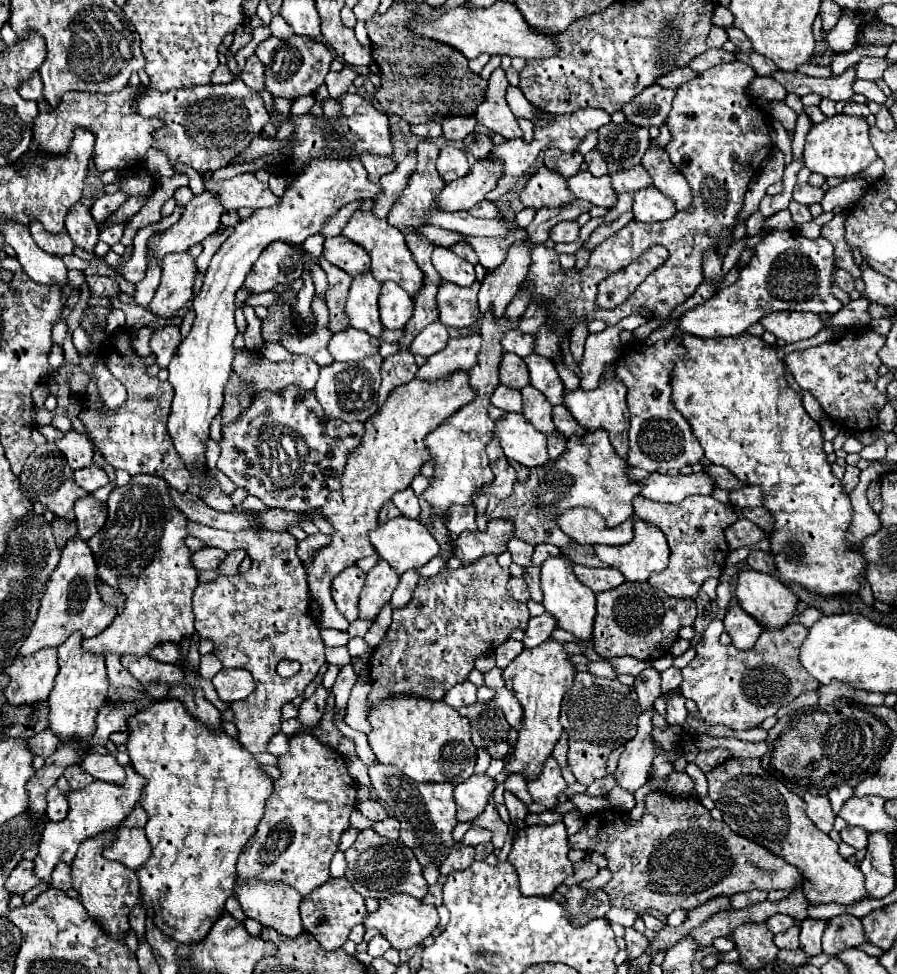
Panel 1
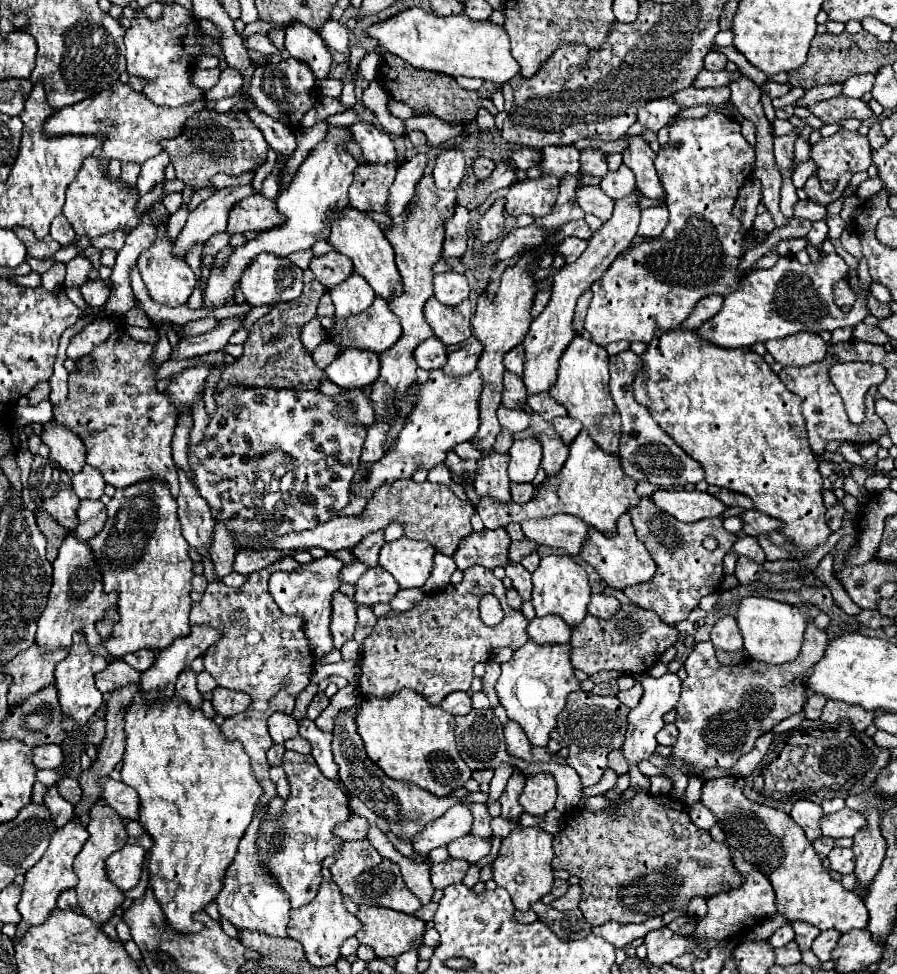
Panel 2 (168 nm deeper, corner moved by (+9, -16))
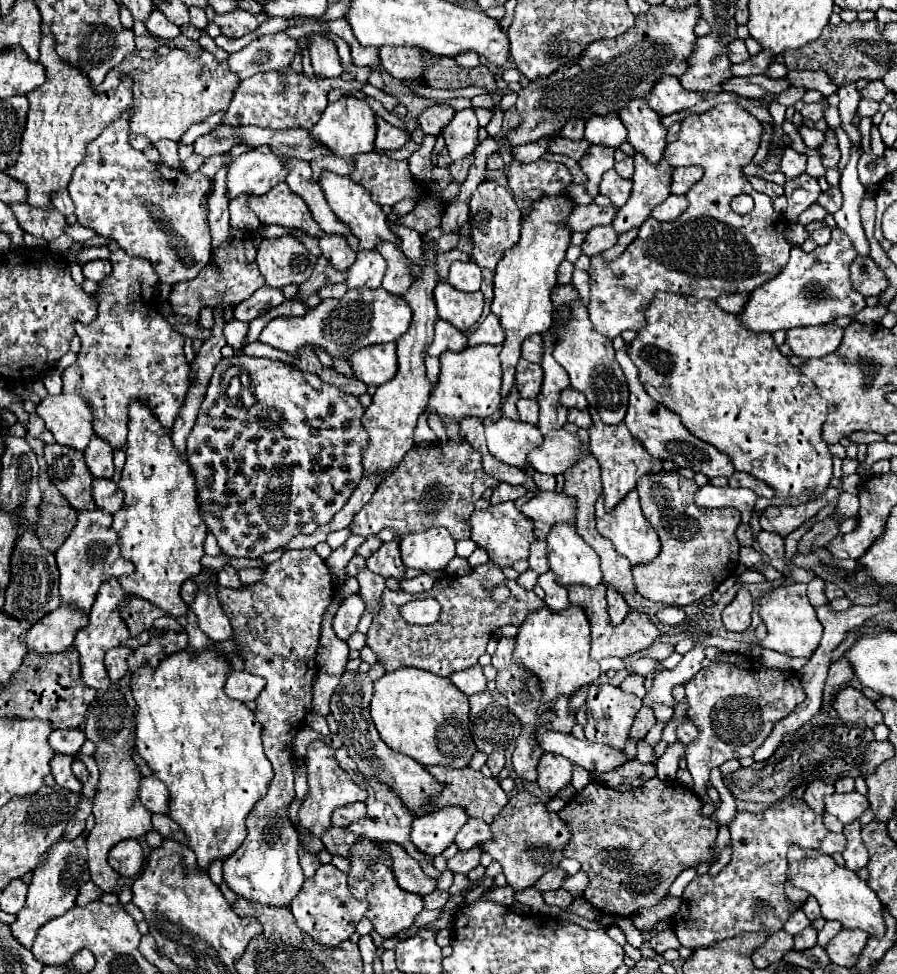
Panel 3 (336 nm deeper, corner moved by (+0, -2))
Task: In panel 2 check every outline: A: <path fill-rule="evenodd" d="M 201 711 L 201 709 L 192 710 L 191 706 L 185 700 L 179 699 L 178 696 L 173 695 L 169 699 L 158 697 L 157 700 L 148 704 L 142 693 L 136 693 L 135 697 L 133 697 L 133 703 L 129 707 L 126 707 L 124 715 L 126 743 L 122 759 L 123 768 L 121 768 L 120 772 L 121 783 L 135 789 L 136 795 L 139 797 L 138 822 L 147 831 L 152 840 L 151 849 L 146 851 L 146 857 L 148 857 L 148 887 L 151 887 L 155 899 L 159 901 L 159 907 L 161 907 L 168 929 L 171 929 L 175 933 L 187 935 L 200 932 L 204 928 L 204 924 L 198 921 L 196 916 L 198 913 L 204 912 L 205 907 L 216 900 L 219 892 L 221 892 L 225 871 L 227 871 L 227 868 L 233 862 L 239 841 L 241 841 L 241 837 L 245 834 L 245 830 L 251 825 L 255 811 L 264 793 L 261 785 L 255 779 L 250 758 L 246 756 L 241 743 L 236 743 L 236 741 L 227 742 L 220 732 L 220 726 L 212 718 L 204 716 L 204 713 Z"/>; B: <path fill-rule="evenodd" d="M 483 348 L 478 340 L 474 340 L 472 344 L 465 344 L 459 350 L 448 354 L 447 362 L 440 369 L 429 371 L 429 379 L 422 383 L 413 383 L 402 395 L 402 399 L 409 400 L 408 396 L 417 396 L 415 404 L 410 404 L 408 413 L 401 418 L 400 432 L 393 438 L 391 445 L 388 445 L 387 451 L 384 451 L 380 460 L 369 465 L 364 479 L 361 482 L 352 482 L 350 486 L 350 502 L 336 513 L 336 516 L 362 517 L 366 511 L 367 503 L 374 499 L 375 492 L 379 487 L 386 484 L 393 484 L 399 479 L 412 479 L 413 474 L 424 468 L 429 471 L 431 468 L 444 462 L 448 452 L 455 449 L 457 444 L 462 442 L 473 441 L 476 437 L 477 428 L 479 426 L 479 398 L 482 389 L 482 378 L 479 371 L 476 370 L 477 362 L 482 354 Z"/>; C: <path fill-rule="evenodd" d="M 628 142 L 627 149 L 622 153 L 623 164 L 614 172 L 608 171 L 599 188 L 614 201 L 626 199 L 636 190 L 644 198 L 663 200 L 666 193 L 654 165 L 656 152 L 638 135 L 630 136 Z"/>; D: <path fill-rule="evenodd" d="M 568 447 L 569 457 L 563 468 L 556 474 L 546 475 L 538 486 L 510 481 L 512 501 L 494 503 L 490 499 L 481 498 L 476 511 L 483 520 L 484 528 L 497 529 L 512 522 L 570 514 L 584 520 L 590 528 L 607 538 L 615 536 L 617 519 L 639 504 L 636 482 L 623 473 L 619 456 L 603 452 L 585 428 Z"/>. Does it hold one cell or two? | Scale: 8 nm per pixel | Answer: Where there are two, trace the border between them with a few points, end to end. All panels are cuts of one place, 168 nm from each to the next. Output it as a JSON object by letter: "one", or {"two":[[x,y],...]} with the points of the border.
{"A":"one","B":{"two":[[475,368],[463,376],[450,375],[439,369]]},"C":{"two":[[623,163],[634,175],[637,189]]},"D":{"two":[[535,486],[533,494],[527,501],[512,501]]}}

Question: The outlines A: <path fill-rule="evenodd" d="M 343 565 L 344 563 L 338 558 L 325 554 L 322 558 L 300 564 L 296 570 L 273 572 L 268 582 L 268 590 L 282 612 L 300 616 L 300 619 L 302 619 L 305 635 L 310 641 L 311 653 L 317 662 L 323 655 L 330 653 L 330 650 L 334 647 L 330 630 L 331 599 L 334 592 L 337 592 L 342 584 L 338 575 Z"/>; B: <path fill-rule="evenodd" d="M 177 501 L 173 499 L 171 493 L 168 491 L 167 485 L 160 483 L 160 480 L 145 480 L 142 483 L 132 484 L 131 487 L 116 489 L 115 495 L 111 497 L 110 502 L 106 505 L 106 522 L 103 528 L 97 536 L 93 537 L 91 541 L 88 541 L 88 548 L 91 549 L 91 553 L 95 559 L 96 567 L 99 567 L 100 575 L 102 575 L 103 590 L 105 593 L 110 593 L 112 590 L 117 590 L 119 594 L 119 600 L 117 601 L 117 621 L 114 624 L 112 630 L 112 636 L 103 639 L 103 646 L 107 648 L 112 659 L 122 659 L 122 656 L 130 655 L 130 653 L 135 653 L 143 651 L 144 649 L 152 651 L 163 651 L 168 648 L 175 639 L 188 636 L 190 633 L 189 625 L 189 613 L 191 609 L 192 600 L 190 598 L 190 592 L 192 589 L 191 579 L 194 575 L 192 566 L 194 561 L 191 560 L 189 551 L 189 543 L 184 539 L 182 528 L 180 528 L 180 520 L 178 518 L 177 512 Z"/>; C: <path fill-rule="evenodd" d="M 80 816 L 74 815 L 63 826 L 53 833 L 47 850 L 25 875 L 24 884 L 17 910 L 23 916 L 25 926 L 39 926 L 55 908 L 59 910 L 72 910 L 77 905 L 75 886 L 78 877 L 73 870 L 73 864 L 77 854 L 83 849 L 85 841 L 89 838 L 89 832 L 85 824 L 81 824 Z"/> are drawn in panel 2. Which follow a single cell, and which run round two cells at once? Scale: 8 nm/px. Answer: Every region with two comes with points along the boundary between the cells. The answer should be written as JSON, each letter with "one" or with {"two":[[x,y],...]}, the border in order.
{"A":"one","B":"one","C":{"two":[[73,889],[65,889],[56,897],[56,907]]}}

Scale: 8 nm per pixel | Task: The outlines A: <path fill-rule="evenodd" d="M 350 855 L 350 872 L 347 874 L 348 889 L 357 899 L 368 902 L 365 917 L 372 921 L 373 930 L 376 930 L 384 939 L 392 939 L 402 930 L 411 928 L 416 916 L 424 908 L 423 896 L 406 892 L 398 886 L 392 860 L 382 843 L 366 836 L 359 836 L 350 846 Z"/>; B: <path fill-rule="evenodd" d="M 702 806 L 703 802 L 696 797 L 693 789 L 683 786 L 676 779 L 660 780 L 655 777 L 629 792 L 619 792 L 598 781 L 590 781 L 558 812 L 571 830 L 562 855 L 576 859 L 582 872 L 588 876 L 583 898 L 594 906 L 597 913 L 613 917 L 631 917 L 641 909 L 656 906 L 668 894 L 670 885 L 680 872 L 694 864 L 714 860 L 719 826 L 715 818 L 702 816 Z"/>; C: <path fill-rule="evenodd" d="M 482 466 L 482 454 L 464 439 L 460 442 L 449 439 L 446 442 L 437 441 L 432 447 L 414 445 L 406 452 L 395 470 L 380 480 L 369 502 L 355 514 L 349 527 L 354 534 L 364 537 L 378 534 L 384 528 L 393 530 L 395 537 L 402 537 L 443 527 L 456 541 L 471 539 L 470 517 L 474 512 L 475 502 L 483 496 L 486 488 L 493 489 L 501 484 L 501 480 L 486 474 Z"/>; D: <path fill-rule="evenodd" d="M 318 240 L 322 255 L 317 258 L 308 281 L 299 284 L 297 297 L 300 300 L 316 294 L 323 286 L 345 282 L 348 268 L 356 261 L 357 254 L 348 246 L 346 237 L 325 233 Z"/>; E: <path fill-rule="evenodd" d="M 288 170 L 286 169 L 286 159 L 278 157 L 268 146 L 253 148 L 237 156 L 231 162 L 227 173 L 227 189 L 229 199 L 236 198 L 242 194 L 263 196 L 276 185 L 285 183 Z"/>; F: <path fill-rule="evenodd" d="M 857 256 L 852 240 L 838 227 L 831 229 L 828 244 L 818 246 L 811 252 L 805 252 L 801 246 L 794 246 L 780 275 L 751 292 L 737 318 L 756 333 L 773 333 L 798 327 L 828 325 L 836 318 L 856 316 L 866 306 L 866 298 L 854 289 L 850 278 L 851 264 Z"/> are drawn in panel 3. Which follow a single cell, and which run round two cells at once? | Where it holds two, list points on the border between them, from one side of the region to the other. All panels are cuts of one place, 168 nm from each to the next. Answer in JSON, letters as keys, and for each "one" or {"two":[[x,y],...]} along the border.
{"A":"one","B":"one","C":"one","D":{"two":[[322,254],[334,267],[341,271],[346,271]]},"E":"one","F":"one"}

